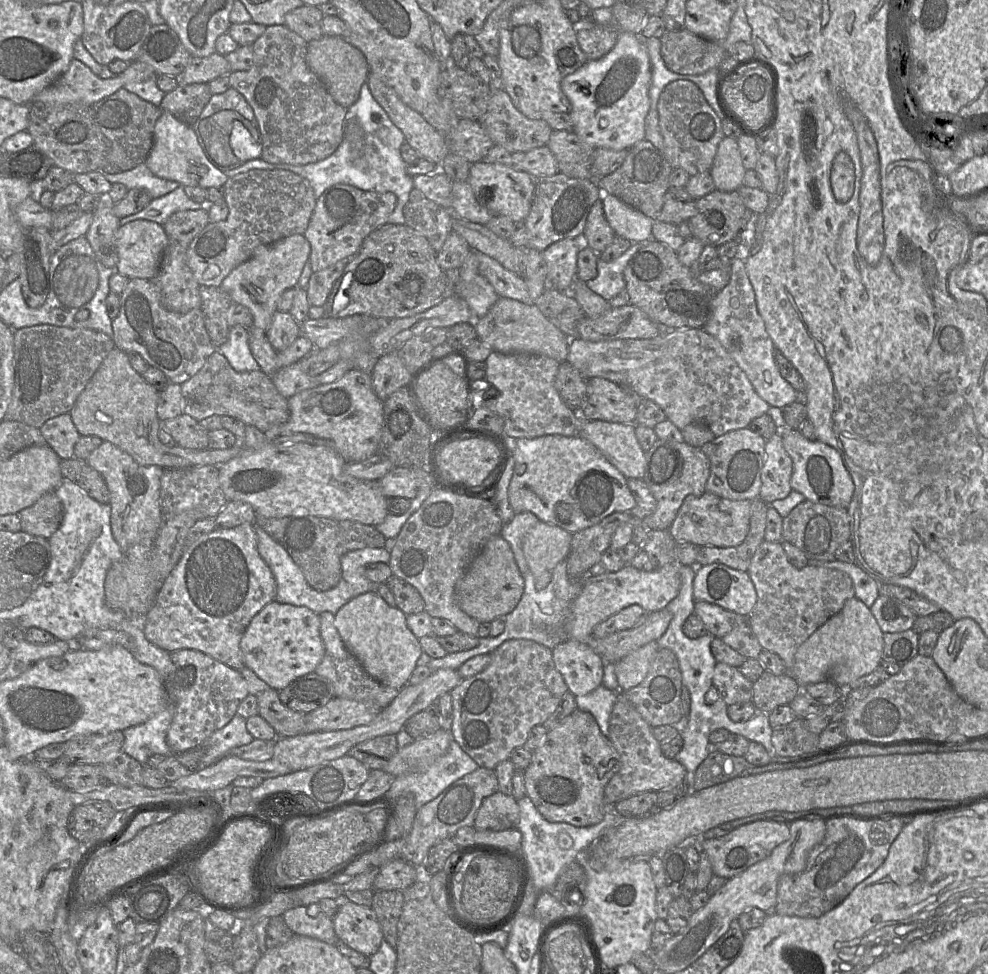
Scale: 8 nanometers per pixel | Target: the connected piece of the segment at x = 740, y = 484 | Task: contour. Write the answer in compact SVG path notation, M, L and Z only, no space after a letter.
M748 428L732 430L704 444L700 449L710 462L706 491L729 500L754 500L759 497L766 440Z

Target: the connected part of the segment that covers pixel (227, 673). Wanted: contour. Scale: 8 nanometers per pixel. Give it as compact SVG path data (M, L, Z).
M182 649L170 654L170 672L163 688L164 698L174 707L174 717L168 729L166 741L173 754L200 746L216 730L227 725L237 713L239 704L248 696L247 682L241 673L198 650Z

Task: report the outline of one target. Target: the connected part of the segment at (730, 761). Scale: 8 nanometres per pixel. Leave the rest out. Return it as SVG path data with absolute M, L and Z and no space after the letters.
M711 749L708 756L701 762L701 764L697 767L694 776L692 778L692 791L701 791L703 789L709 788L711 786L715 786L724 782L727 782L735 777L741 776L741 774L751 767L761 767L754 766L750 764L743 756L732 756L724 754L717 749Z

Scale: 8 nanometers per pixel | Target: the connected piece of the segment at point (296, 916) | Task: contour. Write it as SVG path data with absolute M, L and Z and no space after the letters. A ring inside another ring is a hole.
M318 903L290 909L283 914L283 919L295 935L307 936L334 946L339 941L333 920L322 912Z

